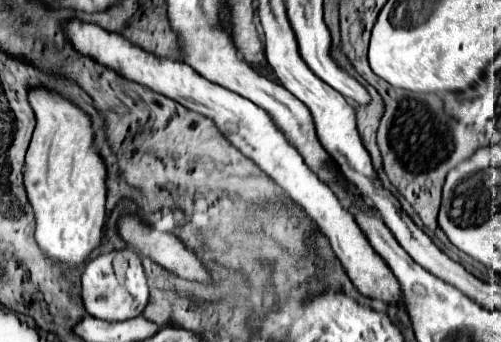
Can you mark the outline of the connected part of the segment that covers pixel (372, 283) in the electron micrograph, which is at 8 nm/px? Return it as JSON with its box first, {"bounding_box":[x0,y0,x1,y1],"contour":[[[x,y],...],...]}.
{"bounding_box":[67,21,403,303],"contour":[[[71,21],[67,25],[67,37],[79,51],[83,51],[85,55],[93,55],[93,59],[97,59],[99,63],[105,63],[107,67],[119,69],[123,75],[127,75],[127,79],[133,79],[165,97],[177,99],[181,105],[213,119],[217,127],[225,131],[225,137],[233,145],[237,145],[243,155],[249,155],[249,159],[253,159],[271,179],[275,179],[277,185],[285,187],[285,191],[289,191],[289,197],[307,211],[307,215],[325,231],[325,235],[329,235],[329,241],[333,243],[333,251],[337,259],[341,259],[347,275],[353,279],[355,287],[363,295],[373,297],[373,299],[383,299],[385,303],[403,301],[401,289],[397,287],[397,279],[393,279],[393,273],[389,273],[389,267],[385,267],[385,263],[381,263],[381,259],[373,255],[373,247],[369,247],[369,241],[365,239],[365,235],[361,235],[361,229],[357,227],[357,223],[353,223],[353,217],[349,215],[349,211],[345,211],[341,203],[337,201],[337,197],[333,195],[333,191],[329,191],[329,187],[325,187],[325,183],[321,183],[317,175],[313,175],[313,171],[305,167],[305,161],[301,159],[297,149],[275,127],[267,111],[263,111],[249,99],[217,83],[207,81],[187,63],[159,59],[131,45],[121,35],[109,33],[97,25]]]}

